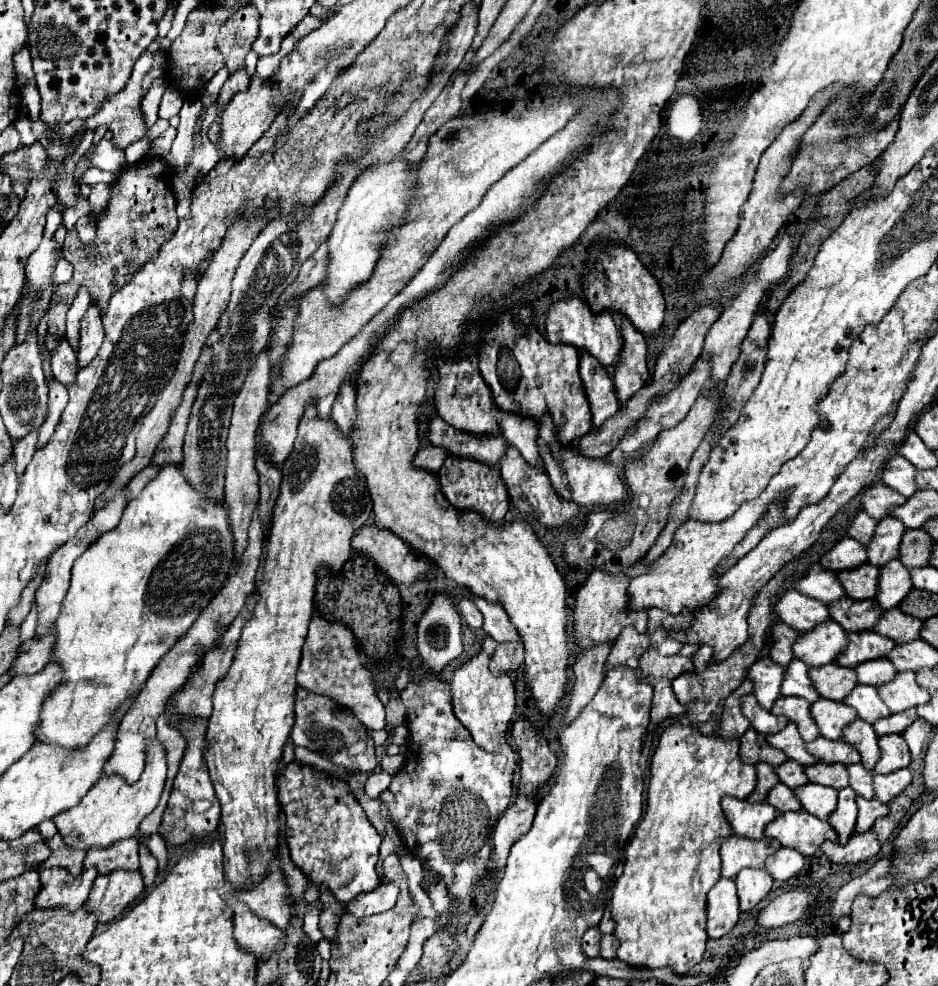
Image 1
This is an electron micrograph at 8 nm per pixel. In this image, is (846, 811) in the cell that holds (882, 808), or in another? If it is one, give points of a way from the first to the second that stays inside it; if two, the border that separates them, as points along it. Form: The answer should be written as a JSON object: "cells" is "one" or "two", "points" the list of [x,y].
{"cells":"two","points":[[855,832],[855,822],[858,814],[858,806],[856,803],[857,796]]}

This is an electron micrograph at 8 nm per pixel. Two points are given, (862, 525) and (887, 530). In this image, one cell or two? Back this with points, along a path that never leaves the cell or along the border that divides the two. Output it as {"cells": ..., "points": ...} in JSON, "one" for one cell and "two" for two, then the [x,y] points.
{"cells":"two","points":[[866,546],[871,544],[872,537],[875,537],[878,522]]}

